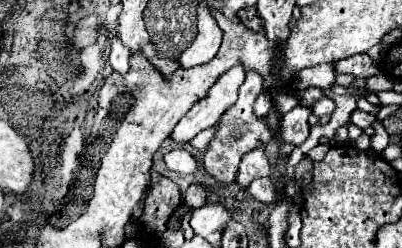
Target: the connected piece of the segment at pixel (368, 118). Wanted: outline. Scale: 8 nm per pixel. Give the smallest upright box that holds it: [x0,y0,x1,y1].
[351,110,375,130]

